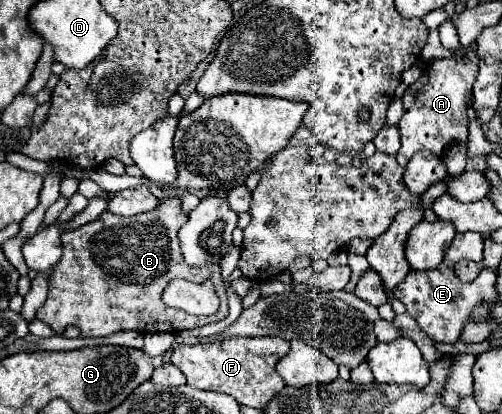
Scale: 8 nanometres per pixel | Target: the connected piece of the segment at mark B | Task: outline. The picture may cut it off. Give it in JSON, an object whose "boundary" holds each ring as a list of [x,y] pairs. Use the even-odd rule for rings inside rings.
{"boundary":[[[167,197],[161,199],[161,205],[149,213],[121,217],[105,211],[95,221],[75,231],[65,231],[61,235],[63,255],[53,267],[49,295],[37,311],[37,319],[47,323],[55,333],[63,333],[69,325],[73,325],[79,329],[81,337],[105,337],[117,331],[177,333],[223,321],[229,313],[225,285],[221,281],[221,265],[211,265],[211,271],[197,271],[197,267],[185,265],[177,237],[185,221],[187,215],[181,211],[181,199]],[[173,277],[193,283],[211,279],[221,301],[219,311],[209,317],[197,317],[181,309],[167,307],[161,301],[161,293]]]}

